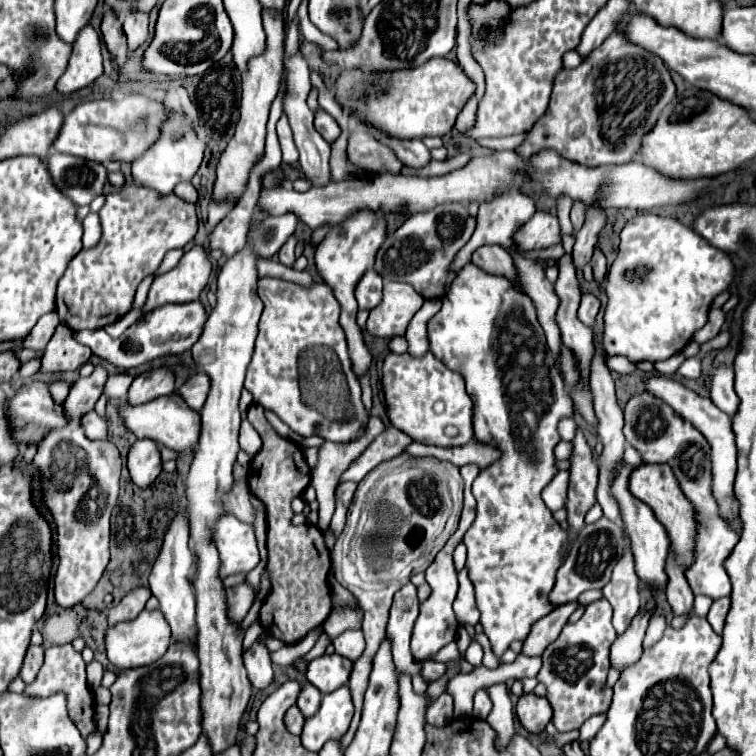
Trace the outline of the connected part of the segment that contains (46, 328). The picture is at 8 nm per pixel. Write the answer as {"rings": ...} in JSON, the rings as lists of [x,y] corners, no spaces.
{"rings":[[[48,313],[44,317],[40,317],[40,321],[32,327],[32,333],[24,339],[24,347],[26,349],[44,349],[54,333],[58,325],[58,315],[56,313]]]}

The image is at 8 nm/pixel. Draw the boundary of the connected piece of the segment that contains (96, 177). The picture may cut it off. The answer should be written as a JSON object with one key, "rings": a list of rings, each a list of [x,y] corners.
{"rings":[[[52,153],[48,157],[48,169],[54,183],[80,207],[90,205],[108,181],[106,167],[96,161],[70,157],[64,153]]]}

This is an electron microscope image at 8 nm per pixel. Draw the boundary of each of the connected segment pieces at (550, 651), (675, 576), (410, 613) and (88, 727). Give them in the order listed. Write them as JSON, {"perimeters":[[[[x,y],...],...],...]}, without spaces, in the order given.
{"perimeters":[[[[604,597],[587,605],[584,615],[576,623],[566,623],[560,637],[542,655],[544,665],[536,679],[546,687],[546,699],[554,707],[552,723],[558,731],[580,729],[586,719],[610,709],[612,689],[606,685],[606,677],[610,669],[610,645],[616,639],[612,615],[613,609]]],[[[640,465],[634,469],[630,475],[630,491],[634,497],[644,501],[656,515],[656,519],[666,527],[668,537],[670,537],[670,555],[666,559],[666,575],[668,575],[668,585],[666,585],[666,597],[668,603],[674,611],[674,615],[684,615],[694,609],[694,595],[692,589],[686,581],[686,569],[694,563],[694,541],[698,533],[698,521],[696,521],[696,509],[686,499],[682,493],[678,479],[670,465]]],[[[412,583],[404,585],[392,601],[390,617],[386,623],[386,637],[392,643],[392,659],[396,665],[396,675],[416,675],[416,663],[410,653],[412,625],[418,617],[418,597]]],[[[60,645],[60,647],[48,647],[44,653],[44,665],[36,677],[26,689],[26,697],[50,697],[54,693],[64,693],[68,699],[68,713],[74,725],[78,727],[80,735],[86,739],[92,731],[96,731],[94,723],[94,699],[92,699],[92,689],[86,683],[86,663],[80,653],[74,651],[72,645]]]]}

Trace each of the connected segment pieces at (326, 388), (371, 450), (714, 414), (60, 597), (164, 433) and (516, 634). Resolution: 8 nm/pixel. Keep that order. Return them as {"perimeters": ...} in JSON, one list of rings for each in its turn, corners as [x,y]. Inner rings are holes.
{"perimeters":[[[[262,277],[258,295],[264,301],[264,311],[244,387],[256,403],[274,411],[300,437],[318,435],[332,443],[360,439],[368,427],[368,411],[362,405],[360,381],[352,369],[344,329],[338,323],[340,305],[330,289],[322,283],[304,289],[284,279]],[[310,361],[312,375],[300,375],[300,371],[308,373]]],[[[388,425],[364,451],[362,455],[340,475],[338,483],[350,481],[350,479],[364,479],[368,471],[372,471],[378,463],[386,459],[394,459],[406,451],[406,447],[412,443],[412,439],[402,433],[400,429]]],[[[654,375],[646,379],[646,391],[652,393],[654,397],[658,397],[660,401],[668,403],[682,419],[690,421],[710,443],[712,455],[712,495],[718,503],[718,511],[720,517],[732,527],[732,529],[740,529],[740,517],[738,517],[738,499],[734,495],[734,479],[736,479],[736,445],[734,445],[734,431],[732,431],[732,419],[722,413],[708,397],[702,397],[694,391],[690,391],[688,387],[684,387],[682,383],[674,381],[672,377],[664,377],[664,375]]],[[[96,367],[90,377],[80,377],[72,385],[64,401],[66,425],[48,431],[34,457],[34,467],[42,471],[44,505],[50,509],[58,529],[60,563],[54,577],[54,595],[60,607],[74,607],[82,603],[82,599],[96,587],[110,559],[110,515],[118,503],[122,461],[116,445],[110,441],[88,439],[80,425],[80,419],[92,411],[100,399],[106,377],[108,371],[104,367]]],[[[176,393],[158,397],[154,401],[142,403],[142,405],[130,405],[126,399],[118,407],[118,415],[124,421],[124,427],[132,431],[138,439],[152,439],[160,445],[166,445],[174,451],[186,451],[194,449],[198,445],[198,413],[192,411],[182,397]]],[[[474,263],[464,265],[458,281],[454,281],[454,289],[442,299],[442,309],[428,321],[428,339],[430,351],[466,381],[466,391],[474,401],[474,437],[500,451],[500,459],[480,469],[472,485],[478,509],[476,521],[464,535],[464,545],[468,547],[466,569],[474,585],[480,625],[490,639],[492,653],[500,657],[512,641],[524,641],[532,625],[556,609],[548,595],[554,587],[556,571],[562,565],[566,541],[570,539],[566,529],[560,527],[552,511],[544,505],[540,493],[558,473],[554,457],[554,447],[560,443],[558,423],[564,417],[574,417],[576,411],[536,319],[534,303],[524,293],[518,293],[506,277],[490,275]]]]}

